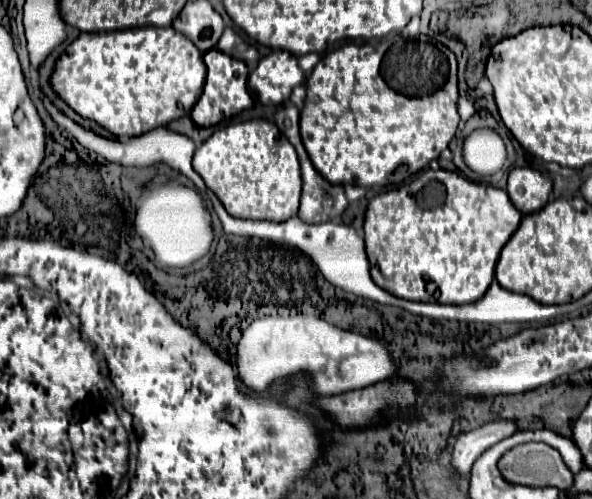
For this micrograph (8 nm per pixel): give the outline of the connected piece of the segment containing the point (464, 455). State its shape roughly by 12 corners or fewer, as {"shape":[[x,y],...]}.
{"shape":[[496,419],[458,437],[454,469],[468,475],[474,461],[518,431],[516,419]]}

